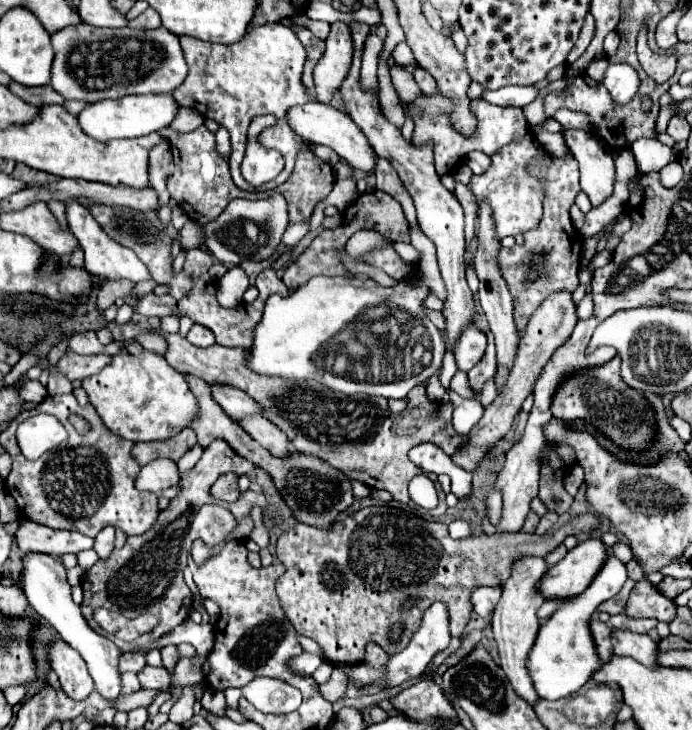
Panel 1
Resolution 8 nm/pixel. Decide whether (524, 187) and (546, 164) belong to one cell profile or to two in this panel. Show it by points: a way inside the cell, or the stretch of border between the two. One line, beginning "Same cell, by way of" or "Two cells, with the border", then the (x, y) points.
Two cells, with the border (543, 208), (545, 192), (541, 187), (541, 182), (529, 173), (528, 167), (531, 161), (533, 161), (533, 157), (538, 157), (544, 152)

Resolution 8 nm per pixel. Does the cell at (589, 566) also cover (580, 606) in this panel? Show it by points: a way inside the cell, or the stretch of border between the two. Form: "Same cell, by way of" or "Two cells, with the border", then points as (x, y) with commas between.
Two cells, with the border (572, 597), (579, 596), (592, 584), (596, 574), (605, 567), (610, 552)

